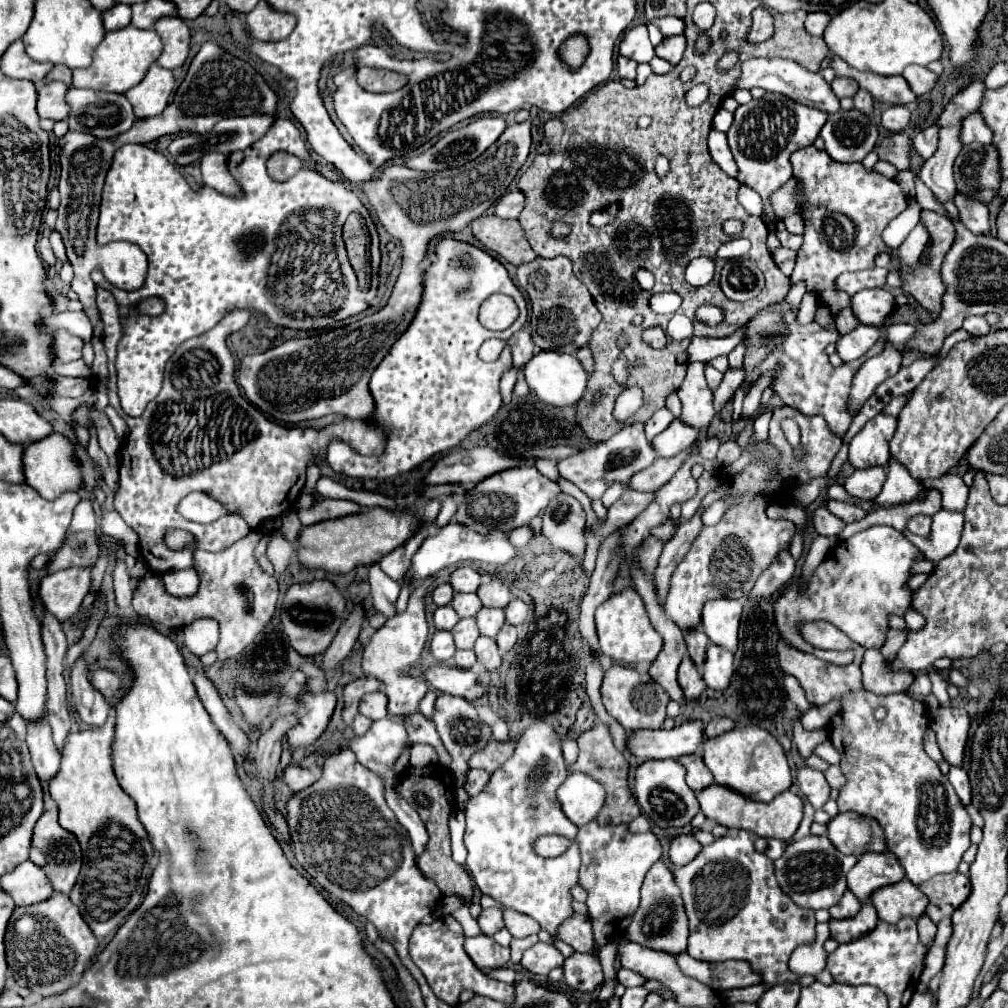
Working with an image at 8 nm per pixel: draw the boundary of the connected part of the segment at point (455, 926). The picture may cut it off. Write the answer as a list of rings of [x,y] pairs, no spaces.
[[[451,915],[436,919],[429,925],[417,925],[411,939],[409,939],[409,955],[413,959],[413,963],[421,969],[421,973],[425,975],[427,983],[431,985],[433,993],[443,999],[445,1003],[449,1003],[451,1007],[455,1007],[455,1003],[459,1001],[459,993],[461,989],[471,989],[479,995],[487,995],[491,999],[497,999],[501,1003],[505,1003],[507,1007],[513,1007],[515,1003],[515,991],[513,985],[501,983],[501,981],[493,981],[489,979],[485,973],[481,973],[475,963],[469,959],[469,955],[463,949],[463,927],[459,925],[459,921]]]

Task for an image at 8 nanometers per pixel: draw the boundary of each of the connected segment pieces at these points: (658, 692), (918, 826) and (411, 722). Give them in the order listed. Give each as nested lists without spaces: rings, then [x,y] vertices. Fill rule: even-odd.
[[[611,665],[605,671],[603,685],[601,685],[601,697],[607,713],[621,723],[621,727],[629,729],[661,729],[663,721],[667,717],[665,707],[669,703],[669,695],[665,695],[665,689],[661,689],[647,673],[639,673],[637,669],[623,667],[623,665]]]
[[[779,641],[777,645],[777,655],[779,655],[781,669],[799,679],[801,687],[807,693],[807,701],[811,705],[825,705],[835,695],[843,695],[843,709],[831,719],[833,731],[837,733],[837,737],[841,737],[841,743],[835,743],[835,747],[843,755],[841,769],[843,769],[843,775],[847,777],[847,785],[839,791],[839,797],[837,797],[839,811],[841,813],[853,811],[867,817],[875,817],[885,829],[889,851],[897,855],[907,877],[915,885],[923,883],[925,879],[931,879],[933,875],[957,871],[957,865],[971,843],[969,841],[971,817],[965,811],[963,803],[957,799],[957,793],[953,791],[947,777],[941,773],[939,765],[923,749],[923,729],[929,725],[927,707],[923,703],[913,701],[909,695],[903,695],[903,693],[881,697],[881,695],[873,695],[865,691],[861,685],[861,669],[859,669],[863,655],[855,655],[851,665],[837,667],[813,655],[795,651],[787,647],[783,641]],[[877,707],[887,709],[887,717],[883,721],[877,721],[873,717],[873,711]]]
[[[415,711],[413,715],[407,717],[407,735],[409,735],[409,749],[415,745],[415,743],[427,743],[431,747],[443,747],[439,735],[437,735],[437,729],[435,729],[435,723],[429,721],[423,713]]]

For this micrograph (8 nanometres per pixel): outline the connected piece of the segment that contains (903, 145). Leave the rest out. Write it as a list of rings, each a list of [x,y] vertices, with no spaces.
[[[891,133],[885,137],[879,145],[879,159],[893,163],[897,169],[909,169],[909,149],[911,149],[911,137],[907,133]]]

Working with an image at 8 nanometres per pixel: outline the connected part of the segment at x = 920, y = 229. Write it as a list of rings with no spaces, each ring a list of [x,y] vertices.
[[[919,223],[919,225],[907,235],[907,239],[903,241],[903,245],[897,249],[899,259],[893,259],[895,269],[899,269],[899,263],[913,265],[913,263],[921,257],[923,249],[925,249],[925,245],[927,245],[927,239],[929,239],[927,229],[923,227],[923,223]]]

